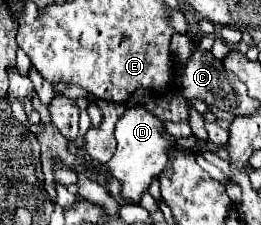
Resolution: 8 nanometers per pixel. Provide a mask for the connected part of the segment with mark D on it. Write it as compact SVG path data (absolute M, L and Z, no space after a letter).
M134 104L126 108L122 118L116 122L116 140L118 148L106 164L106 172L120 180L122 184L122 196L130 202L140 202L140 194L148 190L150 180L158 176L166 162L168 162L168 150L172 148L172 142L164 136L164 120L160 120L154 112L146 110L144 104Z

